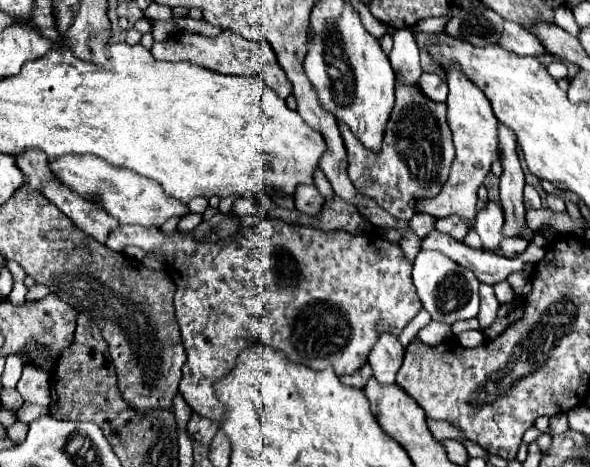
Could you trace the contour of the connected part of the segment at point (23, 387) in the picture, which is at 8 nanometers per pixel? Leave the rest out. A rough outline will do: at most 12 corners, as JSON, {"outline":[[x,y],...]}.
{"outline":[[24,365],[16,389],[24,401],[50,403],[48,373]]}

